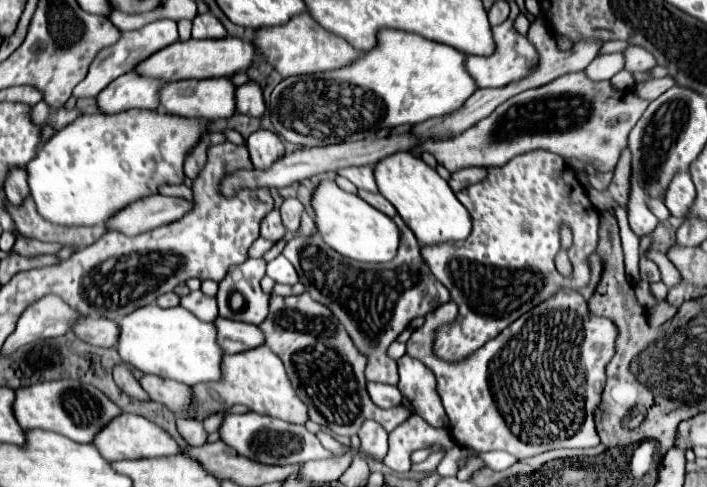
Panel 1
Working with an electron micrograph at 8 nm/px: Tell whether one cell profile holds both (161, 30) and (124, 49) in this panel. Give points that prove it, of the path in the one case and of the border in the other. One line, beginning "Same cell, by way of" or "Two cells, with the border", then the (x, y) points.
Same cell, by way of (145, 39)

